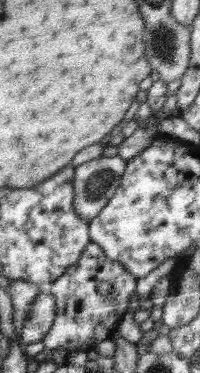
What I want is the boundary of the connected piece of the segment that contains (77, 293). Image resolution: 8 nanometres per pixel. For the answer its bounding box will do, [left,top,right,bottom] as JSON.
[42,242,137,354]

